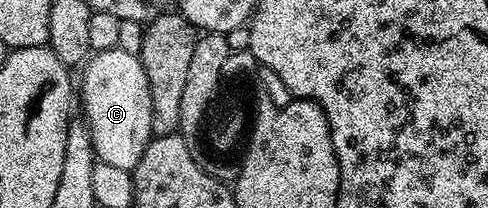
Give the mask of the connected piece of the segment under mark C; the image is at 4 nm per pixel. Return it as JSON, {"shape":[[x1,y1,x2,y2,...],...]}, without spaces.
{"shape":[[115,47,97,51,83,64,84,80,78,83,78,99,84,102,83,118,92,134,92,148,97,160,117,169,132,172,142,161,152,134,152,97,150,81,139,55]]}

